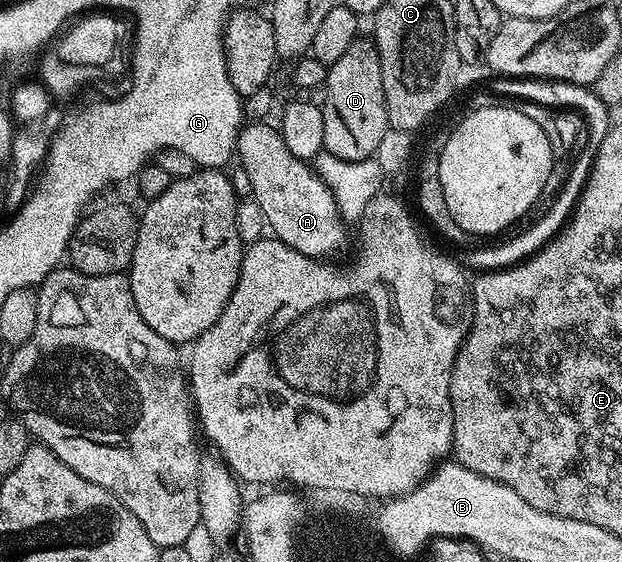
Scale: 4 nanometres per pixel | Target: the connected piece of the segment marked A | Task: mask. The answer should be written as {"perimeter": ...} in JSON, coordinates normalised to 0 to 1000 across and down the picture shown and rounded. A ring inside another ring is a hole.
{"perimeter":[[[394,221],[379,249],[383,294],[399,319],[404,356],[421,375],[424,399],[445,429],[494,457],[539,459],[534,456],[550,448],[559,429],[561,407],[543,375],[540,351],[497,288],[466,276],[466,262],[460,262],[449,228],[434,224]]]}

